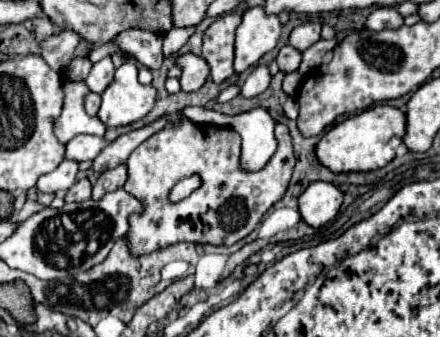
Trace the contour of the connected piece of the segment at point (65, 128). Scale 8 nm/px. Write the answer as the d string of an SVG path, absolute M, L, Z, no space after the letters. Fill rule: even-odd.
M64 79L64 107L62 107L62 115L58 117L54 131L60 139L60 143L68 143L74 135L80 133L90 133L90 135L98 135L104 137L106 127L98 117L90 117L84 111L84 95L88 93L86 83L76 83L76 81L68 81Z

